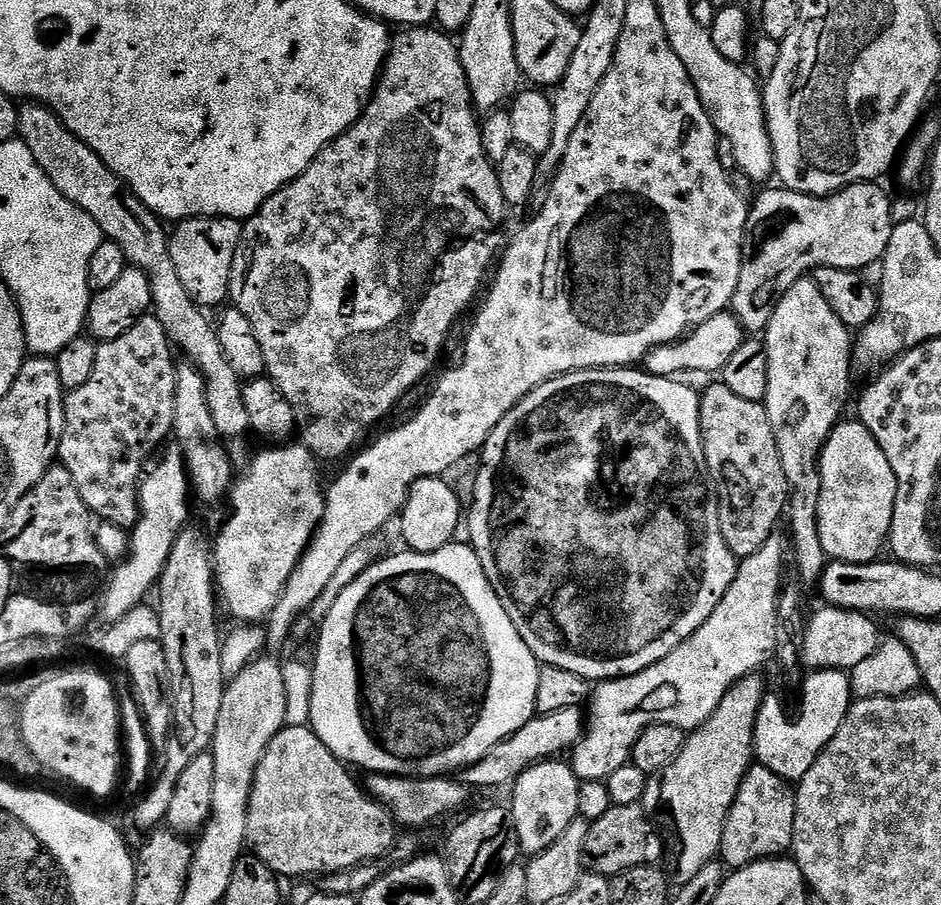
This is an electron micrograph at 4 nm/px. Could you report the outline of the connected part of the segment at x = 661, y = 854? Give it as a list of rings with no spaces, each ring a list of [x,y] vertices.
[[[613,804],[610,810],[606,810],[606,814],[602,814],[602,818],[589,823],[586,842],[582,846],[580,866],[584,872],[611,878],[619,872],[636,868],[639,864],[659,865],[665,856],[663,835],[643,807],[640,804],[630,806]]]

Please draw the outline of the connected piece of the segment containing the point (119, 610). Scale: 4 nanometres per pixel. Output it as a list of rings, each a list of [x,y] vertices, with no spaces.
[[[179,447],[167,448],[147,465],[144,475],[140,477],[140,510],[136,523],[130,529],[130,554],[111,569],[110,579],[102,593],[102,616],[104,612],[108,622],[121,620],[130,610],[141,607],[147,601],[144,599],[151,588],[153,591],[157,587],[178,534],[189,523],[188,467],[184,465],[184,454]]]

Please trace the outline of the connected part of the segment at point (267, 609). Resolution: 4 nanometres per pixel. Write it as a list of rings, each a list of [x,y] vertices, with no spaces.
[[[288,442],[283,446],[268,446],[265,452],[251,457],[243,465],[244,473],[235,477],[230,489],[232,513],[228,521],[220,528],[220,537],[214,540],[214,583],[219,603],[245,625],[252,626],[257,622],[267,621],[274,610],[290,574],[298,562],[324,513],[325,489],[320,488],[320,472],[316,469],[317,457],[302,442]]]

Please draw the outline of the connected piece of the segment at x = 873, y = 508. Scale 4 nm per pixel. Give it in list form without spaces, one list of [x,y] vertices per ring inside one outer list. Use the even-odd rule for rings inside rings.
[[[841,422],[833,428],[832,433],[828,436],[828,441],[824,444],[824,449],[820,451],[818,461],[820,470],[820,497],[818,498],[818,538],[822,540],[822,550],[825,557],[833,561],[841,560],[847,564],[871,564],[881,555],[880,551],[885,551],[888,532],[892,528],[892,519],[894,518],[894,502],[896,501],[896,479],[890,470],[890,462],[886,462],[886,454],[882,454],[882,446],[878,446],[876,439],[866,430],[866,426],[859,422],[847,424]]]

